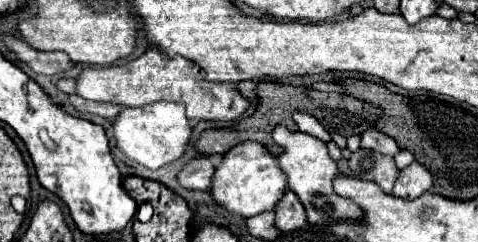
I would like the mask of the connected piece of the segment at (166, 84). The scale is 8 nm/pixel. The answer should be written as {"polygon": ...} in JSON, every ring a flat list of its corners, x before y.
{"polygon":[[147,50,137,60,127,64,109,66,109,68,83,68,81,74,75,78,75,90,81,98,93,102,111,102,121,106,145,106,157,100,185,104,187,118,197,120,213,120,213,122,227,122,243,114,249,102,237,92,235,84,215,84,203,80,203,70,189,60,175,56,169,58,161,56,159,50]]}

